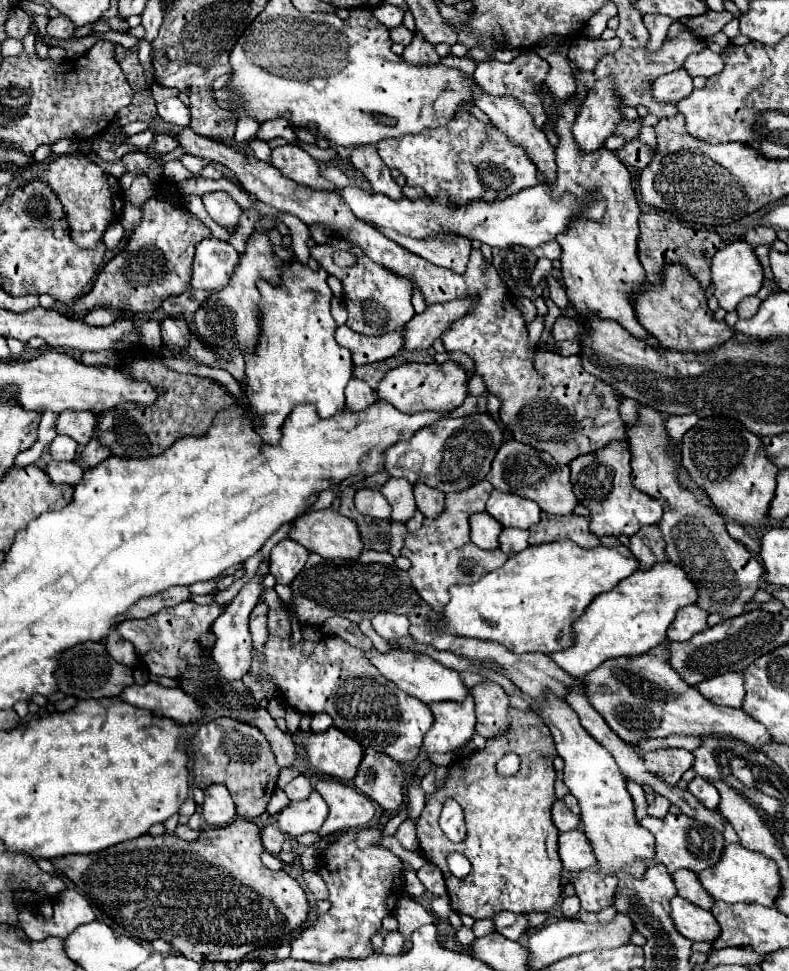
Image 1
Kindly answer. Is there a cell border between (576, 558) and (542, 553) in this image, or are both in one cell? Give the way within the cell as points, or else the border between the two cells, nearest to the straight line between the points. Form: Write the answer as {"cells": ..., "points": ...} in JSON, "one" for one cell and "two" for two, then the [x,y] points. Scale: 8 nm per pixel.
{"cells":"one","points":[[555,565]]}

